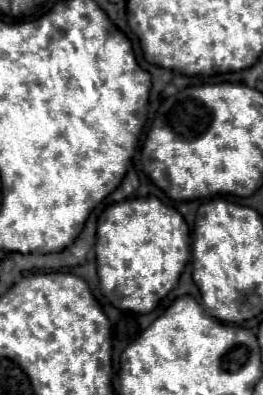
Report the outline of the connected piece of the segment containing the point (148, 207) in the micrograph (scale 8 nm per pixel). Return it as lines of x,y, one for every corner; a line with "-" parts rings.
132,197
109,205
98,219
96,263
100,289
118,309
150,313
176,285
188,263
190,231
182,215
156,197

